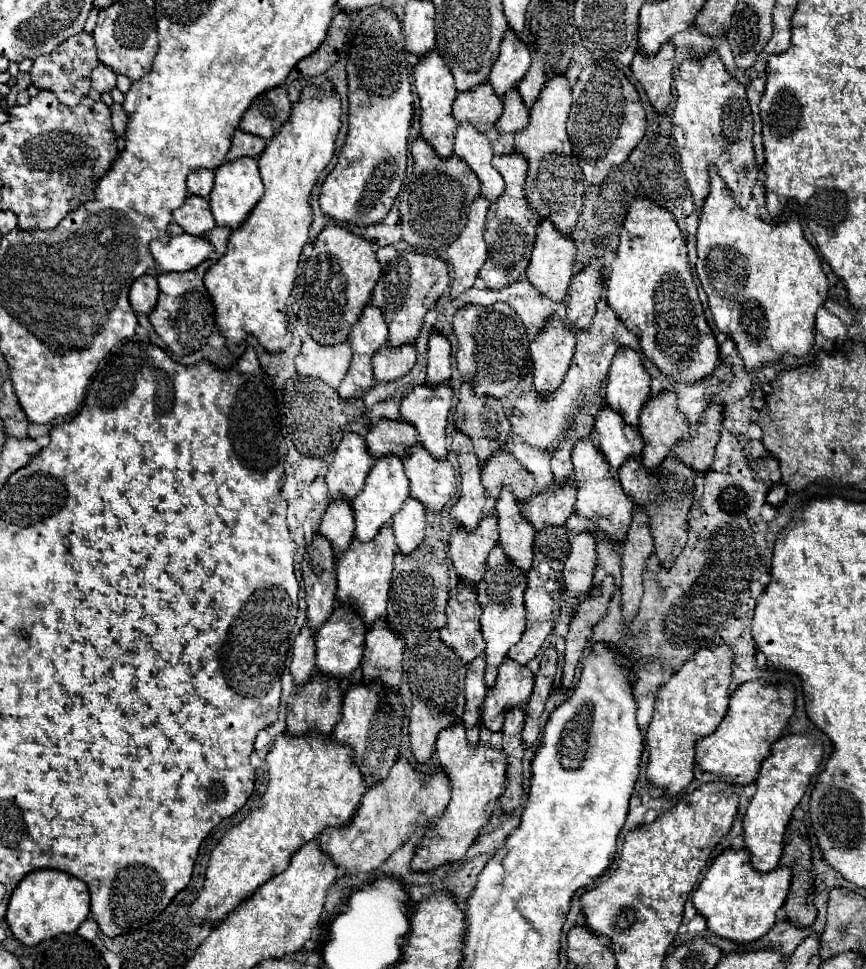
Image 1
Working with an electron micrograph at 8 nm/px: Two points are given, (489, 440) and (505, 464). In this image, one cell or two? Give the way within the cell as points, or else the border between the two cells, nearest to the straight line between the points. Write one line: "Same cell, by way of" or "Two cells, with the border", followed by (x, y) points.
Two cells, with the border (481, 467), (484, 467), (486, 465), (488, 458), (491, 458), (492, 456), (494, 456), (494, 454), (497, 454), (498, 452), (506, 450)

